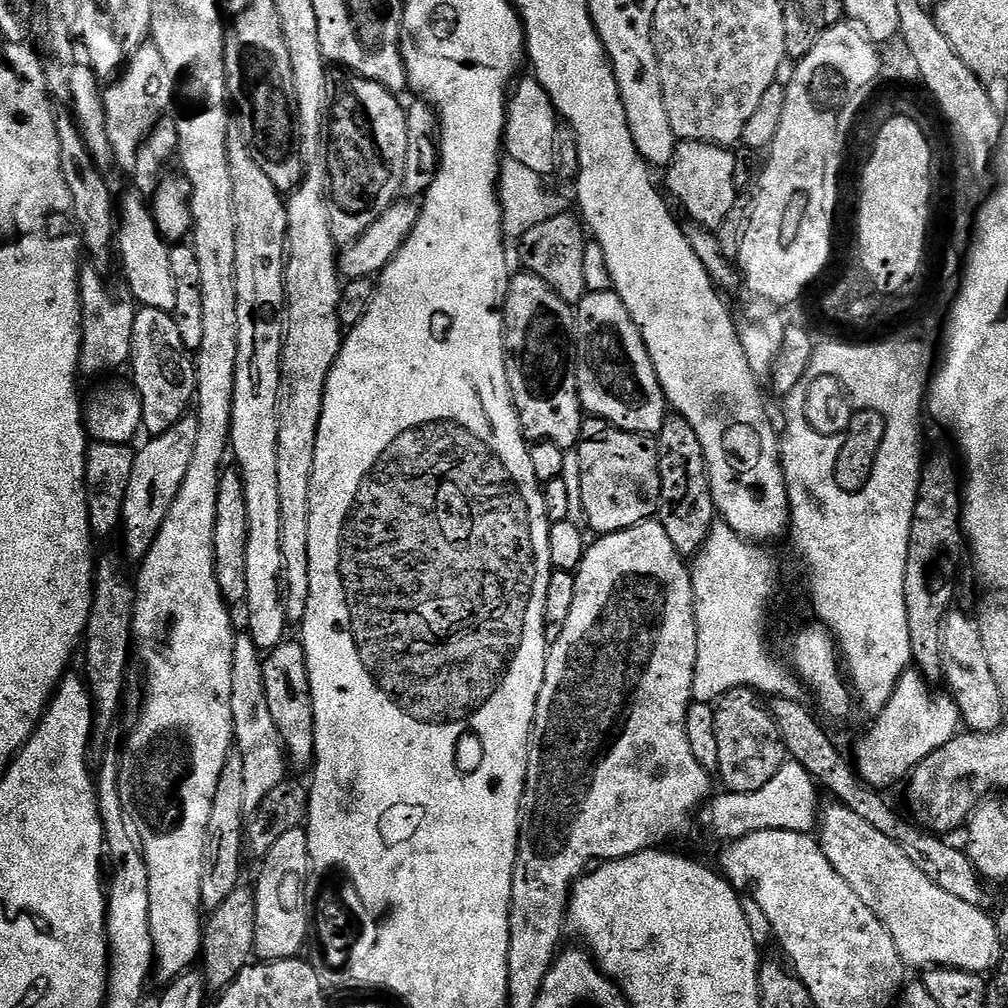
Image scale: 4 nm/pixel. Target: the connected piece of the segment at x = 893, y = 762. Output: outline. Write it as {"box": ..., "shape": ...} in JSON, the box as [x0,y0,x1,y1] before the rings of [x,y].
{"box":[856,670,962,790],"shape":[[[909,670],[902,674],[890,702],[875,717],[872,729],[856,748],[860,759],[858,775],[868,787],[885,790],[891,784],[907,777],[934,750],[946,746],[961,731],[962,721],[955,700],[947,691],[937,690],[919,672]]]}

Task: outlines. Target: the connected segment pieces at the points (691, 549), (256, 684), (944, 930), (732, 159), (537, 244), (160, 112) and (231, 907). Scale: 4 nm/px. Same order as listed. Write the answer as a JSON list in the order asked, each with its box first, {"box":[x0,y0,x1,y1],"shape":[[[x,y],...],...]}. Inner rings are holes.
[{"box":[658,414,717,558],"shape":[[[669,414],[664,418],[664,425],[658,434],[660,449],[660,510],[658,519],[666,530],[666,538],[674,542],[674,550],[685,558],[695,557],[707,542],[712,525],[717,523],[716,504],[712,501],[712,491],[708,481],[708,467],[694,434],[694,426],[681,416]]]},{"box":[230,635,286,813],"shape":[[[251,635],[236,637],[232,655],[232,689],[230,690],[230,710],[234,722],[235,747],[242,758],[246,781],[245,813],[255,813],[270,790],[286,779],[286,757],[284,743],[280,741],[274,718],[270,718],[270,706],[266,706],[266,686],[264,685],[264,662],[261,649],[257,648]]]},{"box":[818,802,1001,974],"shape":[[[839,802],[823,805],[818,816],[818,843],[830,866],[846,878],[850,890],[870,906],[870,910],[886,926],[894,946],[909,969],[956,968],[959,972],[988,974],[1001,959],[1001,929],[987,911],[962,902],[930,882],[906,858],[901,845],[886,838],[881,831],[858,818]]]},{"box":[666,141,738,230],"shape":[[[679,141],[674,150],[674,158],[666,166],[668,188],[666,192],[673,201],[684,207],[693,225],[705,230],[719,229],[720,224],[738,203],[736,196],[736,156],[735,151],[720,148],[706,142]]]},{"box":[518,214,588,306],"shape":[[[565,214],[548,218],[546,222],[538,222],[538,226],[527,232],[518,244],[520,260],[524,263],[521,265],[542,282],[546,282],[546,286],[550,286],[550,290],[554,290],[554,294],[558,294],[558,298],[562,298],[562,302],[566,302],[569,306],[579,304],[583,296],[588,293],[582,267],[586,228],[575,215],[573,216]]]},{"box":[102,42,178,170],"shape":[[[151,42],[138,46],[138,50],[134,50],[127,64],[109,84],[112,85],[109,88],[107,85],[102,92],[106,110],[106,138],[110,138],[115,167],[130,170],[136,161],[138,146],[142,146],[160,119],[169,115],[168,107],[171,104],[173,107],[177,99],[178,85],[170,70],[166,70],[166,62],[158,46]]]},{"box":[202,887,256,994],"shape":[[[251,887],[235,888],[226,902],[212,912],[202,928],[202,971],[204,982],[213,993],[219,994],[240,977],[242,970],[253,963],[256,947],[256,894]]]}]

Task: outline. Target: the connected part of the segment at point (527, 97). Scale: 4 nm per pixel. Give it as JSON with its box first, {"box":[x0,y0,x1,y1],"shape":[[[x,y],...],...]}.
{"box":[502,78,558,178],"shape":[[[535,78],[523,80],[521,79],[511,89],[508,96],[508,120],[504,123],[502,148],[507,159],[522,162],[526,170],[534,170],[541,178],[544,178],[547,177],[547,172],[554,168],[554,161],[557,159],[554,138],[558,113],[552,104],[552,99],[548,97],[546,90]]]}

